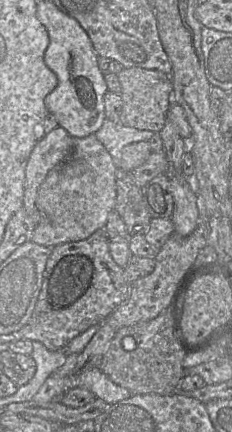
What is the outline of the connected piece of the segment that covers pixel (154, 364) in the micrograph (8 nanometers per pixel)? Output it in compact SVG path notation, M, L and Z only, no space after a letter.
M166 309L154 319L118 329L98 367L110 380L128 389L132 395L167 395L179 389L185 376L185 356L174 337L172 318Z

